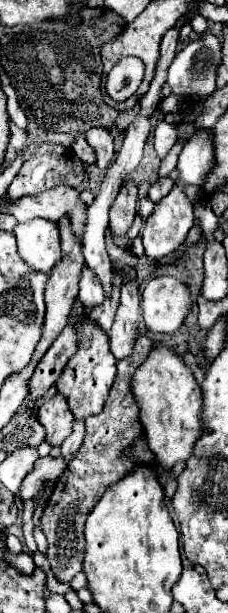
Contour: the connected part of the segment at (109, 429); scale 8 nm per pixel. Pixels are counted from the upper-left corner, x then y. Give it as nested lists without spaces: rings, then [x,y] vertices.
[[[141,335],[135,343],[133,355],[129,359],[117,361],[117,377],[115,377],[115,383],[111,387],[109,399],[103,405],[103,411],[85,419],[87,431],[85,431],[83,445],[79,447],[77,455],[69,461],[63,475],[55,481],[51,497],[43,509],[41,527],[43,527],[43,533],[49,541],[49,549],[45,555],[47,555],[47,561],[51,565],[53,575],[61,583],[71,581],[81,571],[83,551],[77,551],[69,545],[83,545],[85,543],[85,539],[83,539],[85,519],[91,513],[91,509],[95,507],[95,503],[101,499],[105,489],[111,487],[113,483],[117,483],[135,465],[149,465],[149,467],[157,465],[155,455],[145,441],[143,427],[137,419],[137,405],[133,403],[133,397],[129,393],[133,373],[143,363],[143,359],[149,355],[151,347],[153,347],[153,341],[147,339],[145,335]]]

